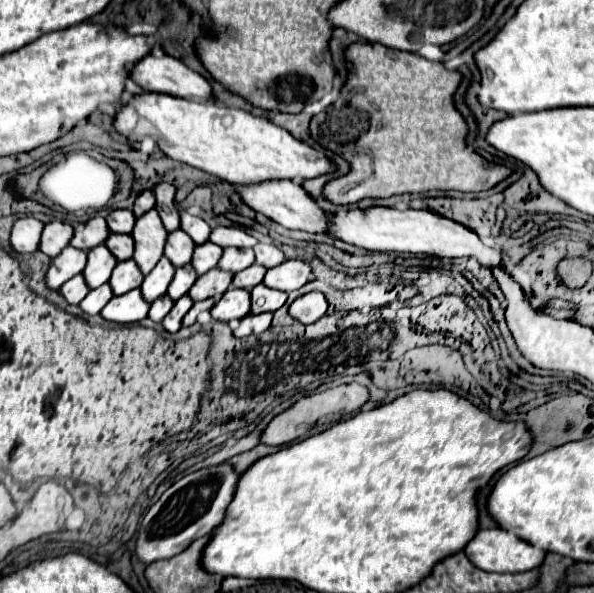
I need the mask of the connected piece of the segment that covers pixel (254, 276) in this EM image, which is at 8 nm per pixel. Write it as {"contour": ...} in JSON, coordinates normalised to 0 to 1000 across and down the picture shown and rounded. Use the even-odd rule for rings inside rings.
{"contour":[[[428,444],[428,447],[421,447],[418,454],[394,460],[394,470],[391,470],[387,484],[404,484],[404,487],[418,487],[418,491],[421,491],[421,487],[431,484],[434,477],[441,477],[444,460],[448,460],[448,450]]]}

